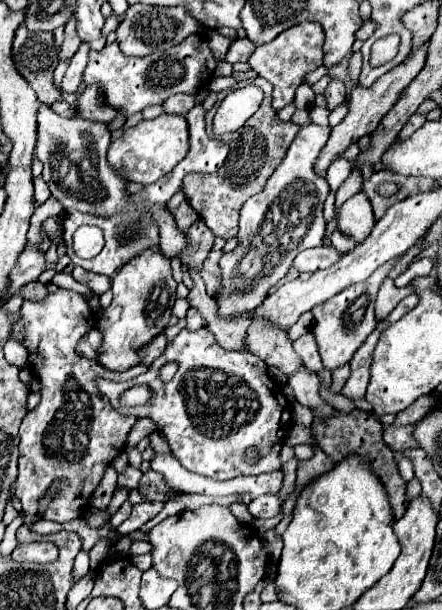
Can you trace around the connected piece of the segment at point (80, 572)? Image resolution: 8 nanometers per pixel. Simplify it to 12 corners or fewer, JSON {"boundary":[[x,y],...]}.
{"boundary":[[78,552],[72,578],[78,582],[90,572],[88,552]]}

